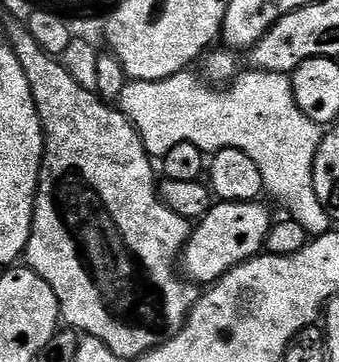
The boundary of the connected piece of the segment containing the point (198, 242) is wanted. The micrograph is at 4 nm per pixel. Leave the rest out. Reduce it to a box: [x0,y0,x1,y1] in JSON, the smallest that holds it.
[179,200,275,287]

